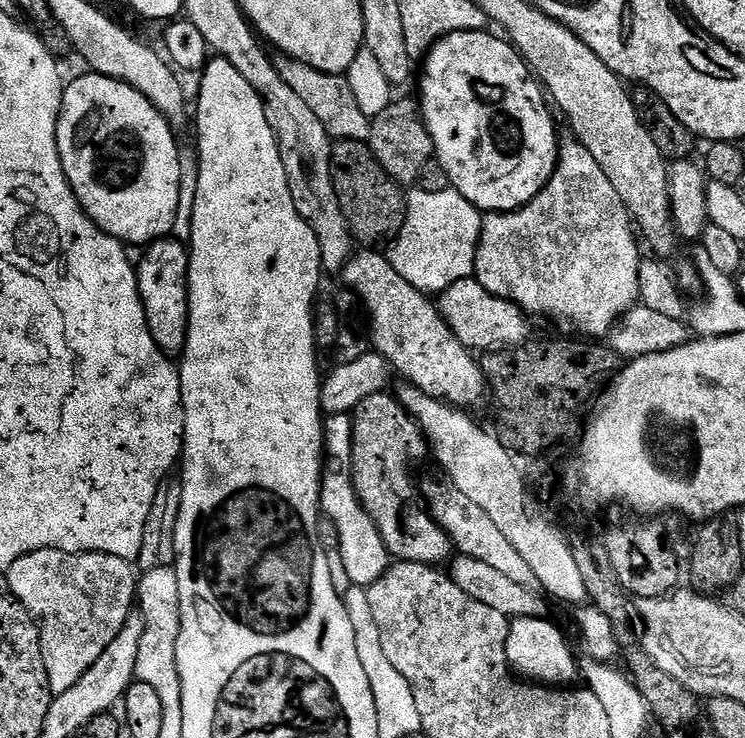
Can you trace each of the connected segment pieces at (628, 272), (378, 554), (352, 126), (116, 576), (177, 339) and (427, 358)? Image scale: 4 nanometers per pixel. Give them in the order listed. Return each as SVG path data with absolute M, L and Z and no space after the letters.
M579 142L571 143L559 145L554 174L532 201L513 212L494 212L483 217L474 278L490 294L516 304L529 317L545 316L584 336L607 337L616 321L637 307L642 253L636 245L633 221L614 186L610 186L610 180L588 150Z
M329 415L324 421L324 463L320 478L320 510L323 519L334 522L338 530L339 552L342 554L342 566L346 566L346 574L350 574L353 586L367 586L378 582L382 574L390 566L390 557L382 538L378 534L378 526L370 518L370 514L360 505L356 491L352 485L352 417L351 415Z
M277 55L274 60L278 74L302 102L306 102L306 107L322 122L322 126L328 131L329 137L333 141L338 140L358 140L367 141L372 125L370 118L358 110L358 102L354 99L354 94L350 91L348 77L344 74L335 72L319 72L310 67L309 64L303 64L300 60Z
M53 548L34 550L18 558L18 562L14 562L6 570L9 590L32 615L40 631L42 662L46 666L48 685L53 697L60 696L74 687L126 626L128 616L134 611L132 603L135 600L137 603L138 600L138 572L136 576L135 571L137 572L137 569L129 561L114 554L63 552Z
M175 238L154 240L143 249L144 257L135 265L136 285L142 298L146 322L154 342L169 358L176 358L183 353L188 343L188 254L189 249Z
M360 250L344 266L342 279L360 295L364 308L368 311L366 328L370 333L370 344L375 353L380 355L391 369L396 372L413 388L420 388L428 396L442 400L445 404L461 410L473 410L486 400L486 385L484 383L484 370L478 363L477 357L446 326L440 317L439 309L432 304L425 293L419 292L402 274L394 270L387 255L376 250Z

